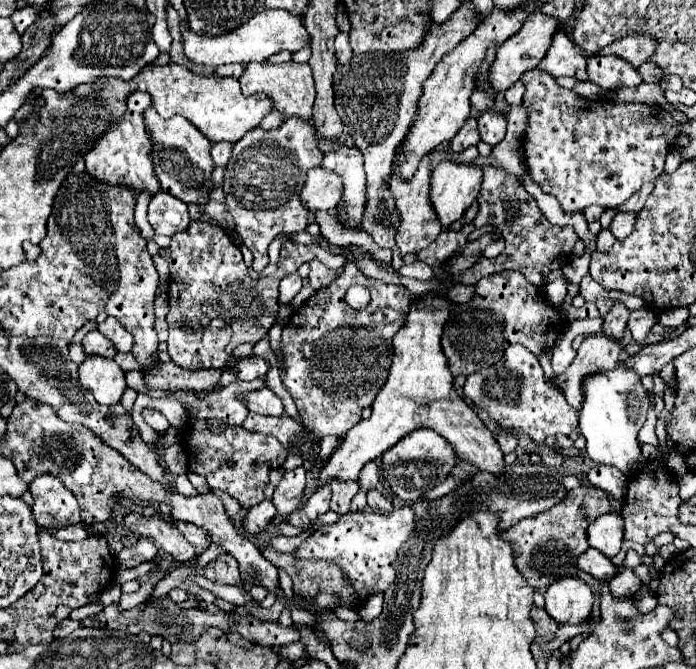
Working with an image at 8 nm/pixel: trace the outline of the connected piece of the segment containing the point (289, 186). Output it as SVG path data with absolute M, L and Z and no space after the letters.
M288 118L288 122L270 132L254 128L236 142L224 174L224 192L228 210L236 220L236 232L254 254L252 268L256 272L268 266L268 244L278 234L306 228L308 212L300 202L300 190L304 188L306 172L320 166L320 162L322 152L318 150L314 126L300 122L300 118Z

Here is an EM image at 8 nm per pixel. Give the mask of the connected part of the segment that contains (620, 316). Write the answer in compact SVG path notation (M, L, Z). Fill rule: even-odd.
M618 302L618 304L614 304L614 308L612 308L602 320L604 320L602 334L604 334L606 338L612 338L612 340L618 340L618 342L620 342L620 340L624 338L624 332L626 332L628 308Z

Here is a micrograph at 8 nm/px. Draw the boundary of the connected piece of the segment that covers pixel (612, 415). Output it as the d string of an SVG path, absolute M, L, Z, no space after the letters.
M622 362L604 374L596 374L584 380L584 406L580 410L580 432L586 438L586 454L600 466L614 466L624 476L632 478L642 470L642 454L638 432L646 422L646 412L650 408L650 400L646 390L632 374L632 370L624 368Z

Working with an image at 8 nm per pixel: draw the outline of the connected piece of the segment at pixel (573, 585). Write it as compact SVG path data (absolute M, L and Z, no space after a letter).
M562 578L544 592L544 610L560 624L576 624L588 618L594 596L590 586L580 578Z

